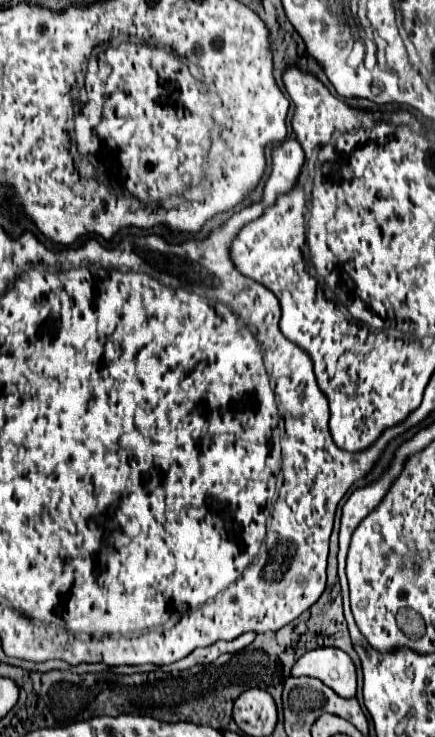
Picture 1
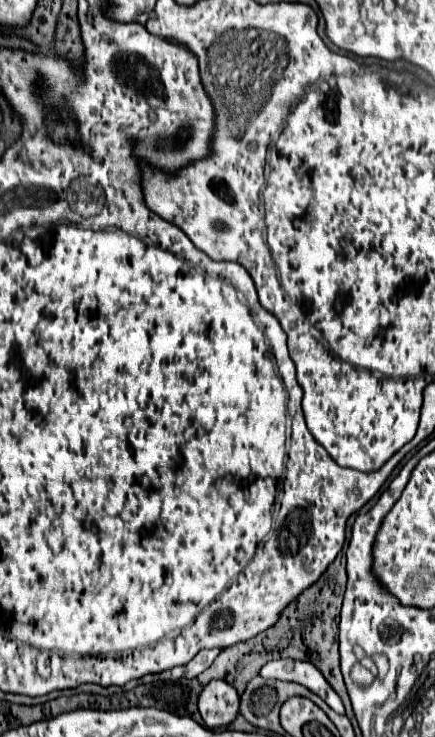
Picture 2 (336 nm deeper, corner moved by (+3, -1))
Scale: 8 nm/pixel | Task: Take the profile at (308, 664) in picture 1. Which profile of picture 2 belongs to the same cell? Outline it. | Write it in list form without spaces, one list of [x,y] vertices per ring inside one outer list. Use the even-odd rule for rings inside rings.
[[[277,659],[277,661],[269,661],[261,669],[259,675],[265,677],[265,679],[281,679],[281,681],[301,683],[303,687],[307,687],[309,691],[319,695],[333,711],[345,715],[345,707],[343,707],[339,695],[327,683],[323,673],[313,663],[309,663],[309,661],[301,661],[301,659]]]

